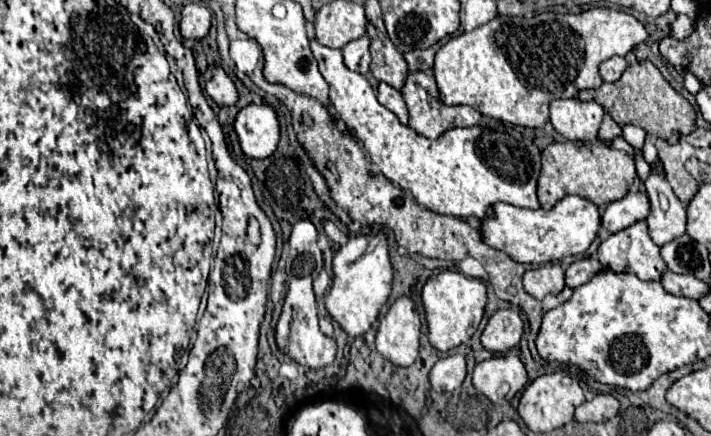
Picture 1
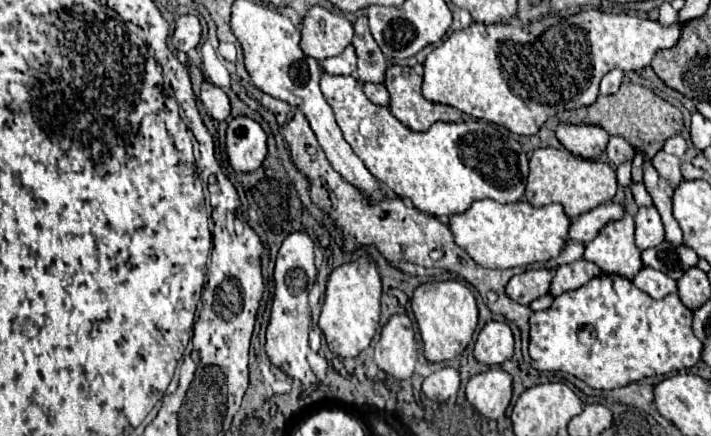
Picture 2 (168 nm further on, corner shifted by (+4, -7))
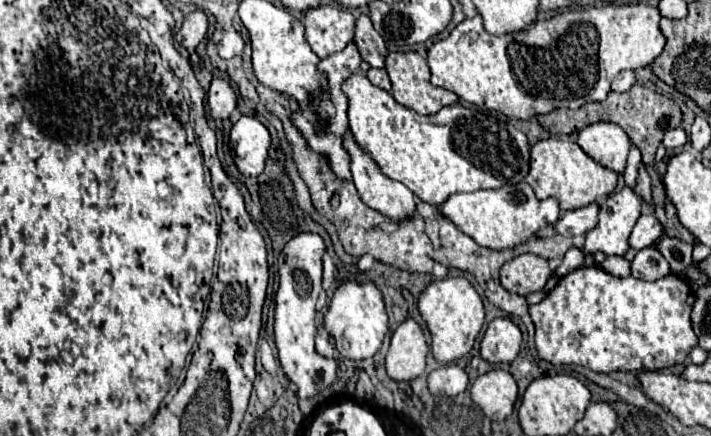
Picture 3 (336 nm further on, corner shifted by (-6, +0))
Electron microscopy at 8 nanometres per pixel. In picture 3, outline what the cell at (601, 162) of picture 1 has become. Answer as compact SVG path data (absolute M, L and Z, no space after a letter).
M549 138L530 147L530 171L524 181L534 189L538 199L554 197L562 211L570 211L612 195L618 183L618 173L598 165L580 149L578 143Z

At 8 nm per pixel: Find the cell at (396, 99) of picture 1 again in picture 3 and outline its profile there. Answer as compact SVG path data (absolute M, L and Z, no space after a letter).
M370 69L370 71L366 73L366 77L370 79L372 85L390 91L390 79L388 79L388 73L386 73L384 69Z

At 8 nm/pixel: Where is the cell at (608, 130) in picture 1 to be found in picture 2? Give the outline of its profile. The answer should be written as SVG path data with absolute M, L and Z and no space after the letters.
M610 136L606 154L608 154L608 160L610 160L614 166L618 166L618 164L622 164L624 160L632 158L632 156L634 156L634 150L632 150L632 146L630 146L624 138L620 138L620 136Z

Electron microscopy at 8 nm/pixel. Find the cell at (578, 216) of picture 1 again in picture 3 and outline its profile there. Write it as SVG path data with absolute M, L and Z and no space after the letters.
M526 181L514 185L502 185L502 189L480 189L474 193L456 193L450 195L442 207L442 215L448 217L460 231L470 235L478 245L490 249L510 249L518 243L524 243L542 227L558 221L560 209L556 199L536 199L532 187Z

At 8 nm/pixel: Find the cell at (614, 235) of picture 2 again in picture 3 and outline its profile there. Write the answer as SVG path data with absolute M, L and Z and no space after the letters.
M630 189L612 193L600 203L598 225L586 233L586 253L602 251L606 255L624 255L628 251L628 237L640 217L640 199Z

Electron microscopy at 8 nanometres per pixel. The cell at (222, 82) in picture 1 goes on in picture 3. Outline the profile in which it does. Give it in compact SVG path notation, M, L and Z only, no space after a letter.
M212 79L212 85L206 93L206 99L208 99L212 119L224 121L236 109L236 95L224 79Z

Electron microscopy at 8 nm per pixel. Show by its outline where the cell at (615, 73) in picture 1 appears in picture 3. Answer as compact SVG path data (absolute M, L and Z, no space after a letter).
M622 71L622 73L618 73L618 77L612 81L612 91L624 93L624 91L628 91L634 83L636 83L634 71Z

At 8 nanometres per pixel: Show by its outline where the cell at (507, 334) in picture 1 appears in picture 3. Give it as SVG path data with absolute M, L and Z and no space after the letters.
M506 317L492 319L480 343L480 355L484 361L492 365L510 363L518 357L520 343L522 343L522 333L518 325L514 325Z

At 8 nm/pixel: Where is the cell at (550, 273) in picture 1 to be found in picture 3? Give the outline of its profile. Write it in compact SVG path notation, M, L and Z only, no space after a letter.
M532 253L518 255L500 269L500 285L516 295L528 295L532 291L542 291L552 269L548 261Z

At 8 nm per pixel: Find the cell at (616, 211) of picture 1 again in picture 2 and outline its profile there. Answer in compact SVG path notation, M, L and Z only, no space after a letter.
M606 202L600 204L598 208L578 216L572 220L570 226L570 240L578 240L578 242L590 242L598 236L600 228L604 228L604 224L608 224L608 220L620 220L620 216L624 216L626 206L622 202Z

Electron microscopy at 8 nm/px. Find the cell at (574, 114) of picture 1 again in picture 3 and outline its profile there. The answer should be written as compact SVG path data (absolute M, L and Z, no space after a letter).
M592 123L578 133L578 145L600 165L616 173L624 173L632 143L620 125Z

